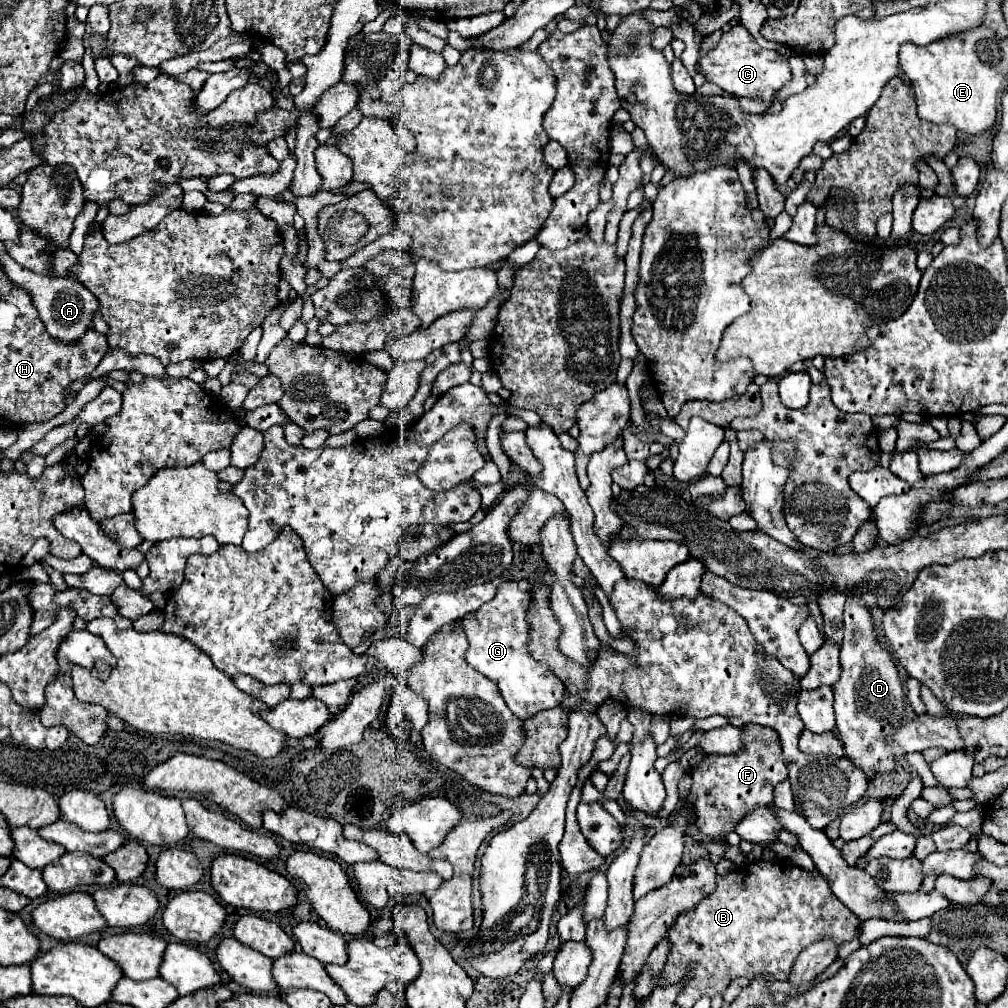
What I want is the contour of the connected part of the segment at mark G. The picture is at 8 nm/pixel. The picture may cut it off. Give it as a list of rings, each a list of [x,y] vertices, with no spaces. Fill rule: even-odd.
[[[499,582],[495,598],[461,620],[469,638],[469,648],[465,652],[467,664],[499,686],[505,704],[521,720],[559,706],[565,694],[563,682],[545,664],[535,662],[529,652],[529,608],[531,598],[527,592],[517,590],[515,582]]]

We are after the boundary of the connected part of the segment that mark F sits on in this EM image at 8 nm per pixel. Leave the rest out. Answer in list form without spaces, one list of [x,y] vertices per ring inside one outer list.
[[[747,724],[743,742],[745,746],[737,754],[711,754],[697,770],[691,772],[691,804],[695,824],[709,838],[725,838],[745,812],[755,806],[769,804],[773,800],[773,788],[787,780],[787,766],[775,730],[759,724]]]

